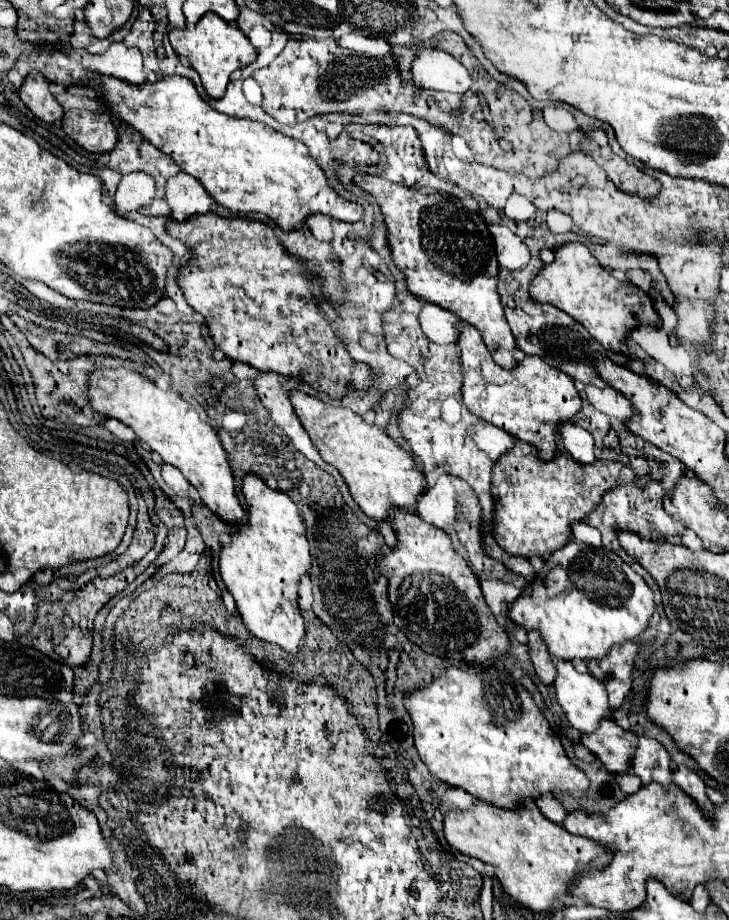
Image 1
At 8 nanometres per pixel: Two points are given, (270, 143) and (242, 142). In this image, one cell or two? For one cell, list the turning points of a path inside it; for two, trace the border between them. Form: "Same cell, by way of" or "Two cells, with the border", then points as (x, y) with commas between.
Same cell, by way of (256, 142)

